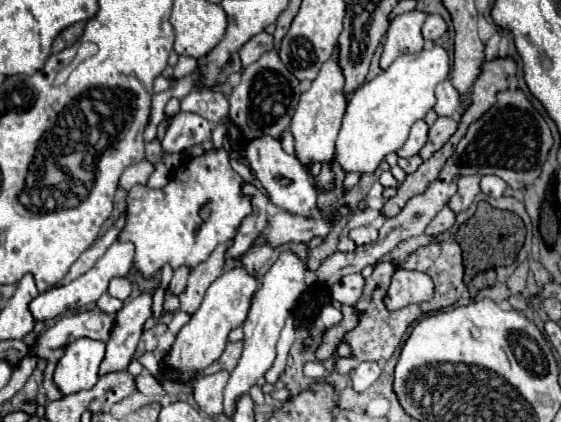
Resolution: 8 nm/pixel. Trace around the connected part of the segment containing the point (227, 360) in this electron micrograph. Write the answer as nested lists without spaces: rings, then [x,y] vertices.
[[[228,342],[228,344],[226,344],[224,354],[222,354],[222,356],[220,356],[220,358],[210,366],[210,368],[200,370],[200,372],[198,372],[198,376],[214,374],[214,372],[218,372],[218,370],[228,370],[228,372],[232,372],[232,370],[236,368],[236,364],[238,364],[240,356],[242,356],[242,342]]]

